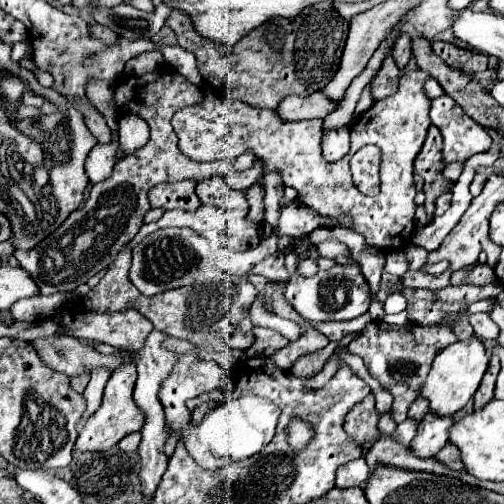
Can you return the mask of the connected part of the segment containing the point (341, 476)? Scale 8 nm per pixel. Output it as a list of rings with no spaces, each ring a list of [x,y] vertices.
[[[364,458],[352,460],[348,464],[342,464],[336,470],[336,488],[354,488],[362,486],[368,478],[368,466]]]

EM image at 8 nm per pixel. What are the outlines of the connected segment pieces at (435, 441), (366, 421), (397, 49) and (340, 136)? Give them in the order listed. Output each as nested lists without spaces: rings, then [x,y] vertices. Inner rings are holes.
[[[426,414],[426,418],[418,424],[418,432],[410,442],[410,452],[418,458],[434,456],[448,438],[448,428],[454,424],[454,418],[434,418]]]
[[[368,394],[362,402],[358,402],[346,416],[346,424],[344,430],[350,434],[350,438],[358,440],[358,444],[362,446],[364,442],[378,438],[378,420],[380,414],[374,408],[374,394]]]
[[[406,32],[398,38],[398,42],[394,44],[390,54],[396,60],[396,64],[404,64],[406,66],[410,62],[410,58],[412,58],[412,42],[410,42],[410,36]]]
[[[348,126],[332,128],[322,138],[322,156],[328,162],[340,160],[348,152],[348,148],[350,148],[350,128]]]

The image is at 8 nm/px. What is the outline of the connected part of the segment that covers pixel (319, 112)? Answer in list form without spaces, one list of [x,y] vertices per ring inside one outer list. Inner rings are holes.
[[[314,92],[310,96],[290,96],[280,102],[276,110],[282,120],[304,120],[304,118],[320,118],[324,120],[330,112],[338,108],[338,102],[330,100],[322,92]]]

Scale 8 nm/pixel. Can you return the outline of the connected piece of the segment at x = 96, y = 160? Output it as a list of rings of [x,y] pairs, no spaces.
[[[96,144],[90,150],[90,154],[86,158],[86,174],[92,184],[96,184],[112,174],[116,150],[118,148],[112,144]]]

